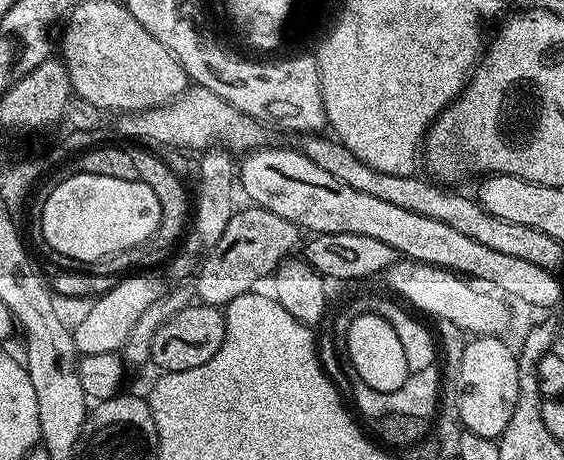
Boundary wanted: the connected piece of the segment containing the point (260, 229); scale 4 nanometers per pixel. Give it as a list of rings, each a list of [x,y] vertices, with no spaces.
[[[254,204],[248,207],[248,210],[239,208],[234,211],[225,225],[224,234],[206,251],[207,258],[205,254],[197,267],[193,290],[204,306],[223,308],[227,303],[237,300],[237,296],[252,293],[258,287],[255,285],[262,278],[270,279],[279,263],[294,251],[291,249],[300,245],[299,227],[285,220],[285,216],[277,216],[277,212],[262,210]]]

